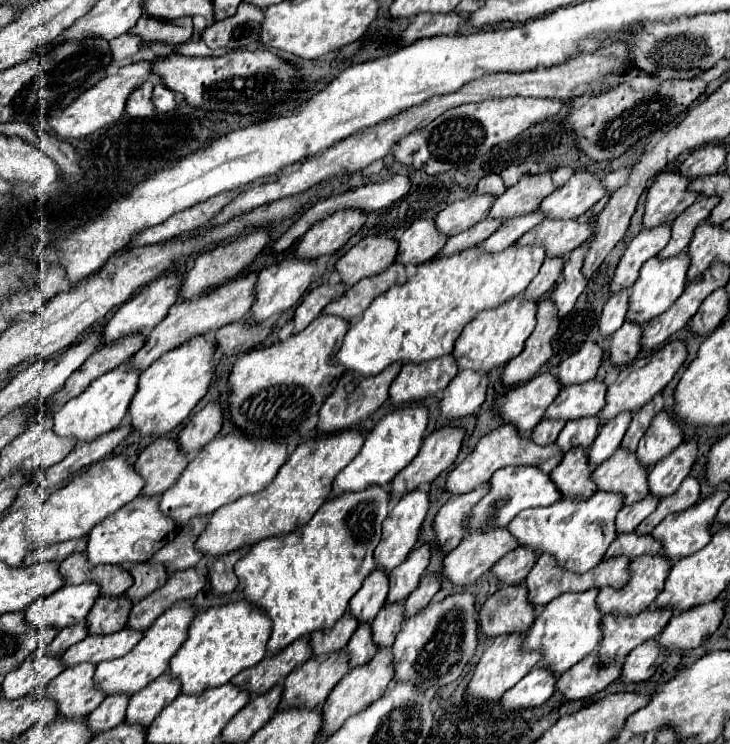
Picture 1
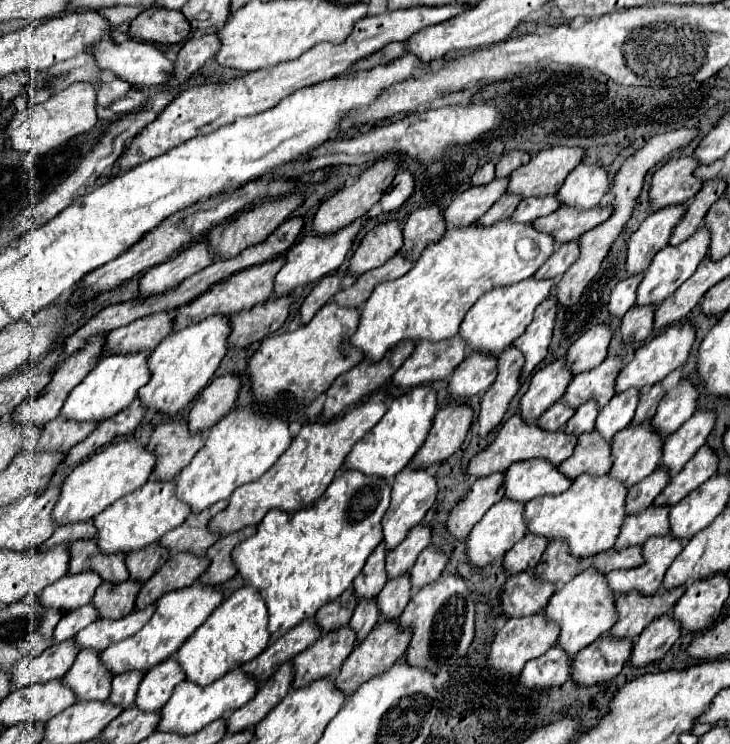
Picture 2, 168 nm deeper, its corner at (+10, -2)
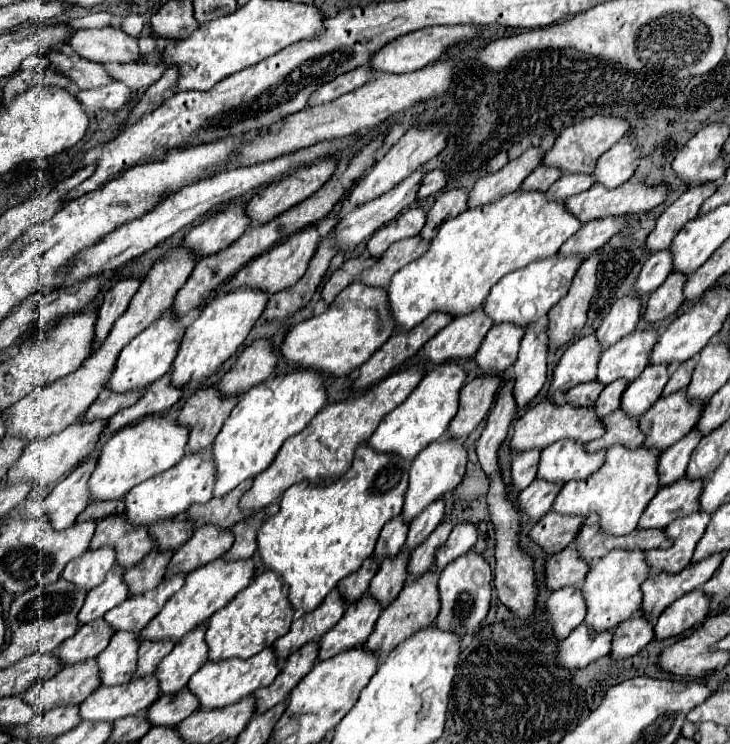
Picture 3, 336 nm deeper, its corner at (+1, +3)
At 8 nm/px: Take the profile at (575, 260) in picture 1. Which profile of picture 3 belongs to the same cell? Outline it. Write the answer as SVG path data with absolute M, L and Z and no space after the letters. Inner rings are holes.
M530 327L522 339L518 359L514 363L514 401L520 413L542 389L546 381L548 337L546 331L534 333Z

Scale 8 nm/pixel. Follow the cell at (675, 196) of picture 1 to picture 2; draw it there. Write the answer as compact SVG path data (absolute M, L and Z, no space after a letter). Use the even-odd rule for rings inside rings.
M681 156L655 170L649 188L651 210L657 212L667 206L687 204L701 190L701 180L693 176L695 168L697 160L693 156Z

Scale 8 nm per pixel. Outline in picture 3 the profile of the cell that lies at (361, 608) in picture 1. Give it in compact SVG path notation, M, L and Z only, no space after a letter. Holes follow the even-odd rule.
M396 515L386 523L382 529L382 535L378 537L378 547L374 549L374 557L378 563L382 563L386 557L394 557L406 541L408 535L408 523L402 523L402 515Z

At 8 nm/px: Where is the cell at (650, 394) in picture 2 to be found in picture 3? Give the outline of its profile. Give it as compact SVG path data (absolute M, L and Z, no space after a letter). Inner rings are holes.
M688 359L688 361L680 363L678 369L670 375L670 381L668 381L668 385L666 385L666 389L664 389L662 395L668 395L668 393L684 389L690 383L690 379L692 379L694 367L696 367L696 359Z

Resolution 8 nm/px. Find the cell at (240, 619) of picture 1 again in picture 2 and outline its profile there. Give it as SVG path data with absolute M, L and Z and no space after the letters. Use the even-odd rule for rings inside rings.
M245 586L225 598L211 616L183 642L175 658L179 660L185 678L199 686L207 686L227 672L239 668L241 664L253 660L267 648L267 608L265 600L255 592L255 588Z

